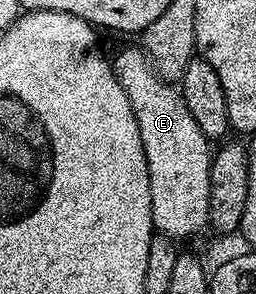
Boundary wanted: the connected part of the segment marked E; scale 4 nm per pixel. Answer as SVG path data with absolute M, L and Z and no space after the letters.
M138 46L135 47L123 47L113 55L115 77L121 89L125 89L125 97L129 97L129 105L133 105L137 129L141 129L141 145L145 149L145 161L149 169L152 228L158 234L169 235L176 241L182 241L186 235L195 235L202 227L208 226L209 173L213 147L205 133L201 133L197 121L193 121L193 113L189 113L189 105L185 105L180 88L162 79L146 54Z

